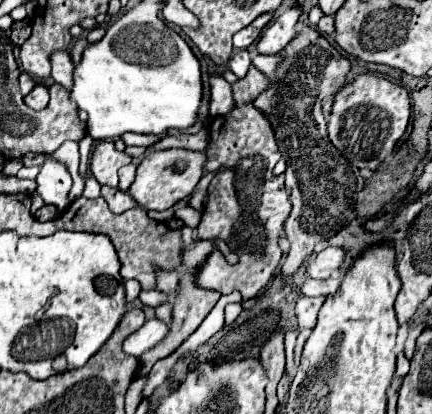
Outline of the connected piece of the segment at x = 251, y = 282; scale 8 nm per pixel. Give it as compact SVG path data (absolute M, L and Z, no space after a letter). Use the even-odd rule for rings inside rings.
M248 68L244 78L232 84L234 108L226 116L216 116L210 122L210 142L206 146L206 172L214 172L210 182L210 196L202 220L196 228L200 238L222 238L240 256L238 264L228 264L222 252L214 250L206 264L198 272L198 286L208 290L218 290L228 294L240 290L244 300L260 294L272 280L282 250L278 248L280 228L290 214L290 196L284 188L284 176L274 176L272 168L282 158L270 122L254 108L254 98L270 86L268 78L256 70Z

